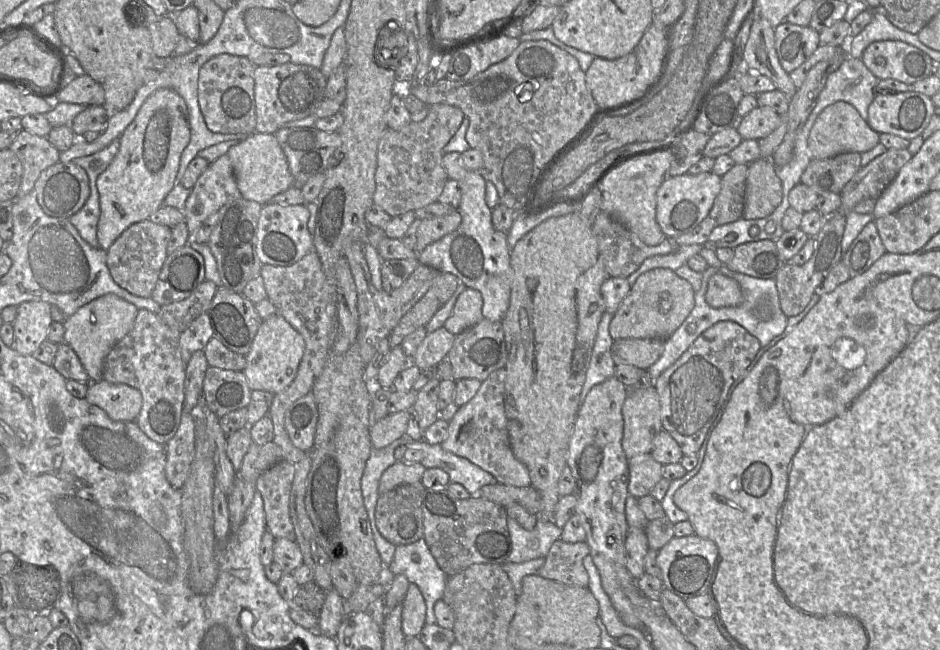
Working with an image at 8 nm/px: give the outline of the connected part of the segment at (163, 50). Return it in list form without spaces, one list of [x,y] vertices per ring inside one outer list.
[[[170,15],[158,17],[152,23],[146,22],[147,18],[140,17],[139,19],[141,19],[141,24],[146,26],[150,32],[154,55],[170,59],[181,36],[175,23],[170,19]]]

